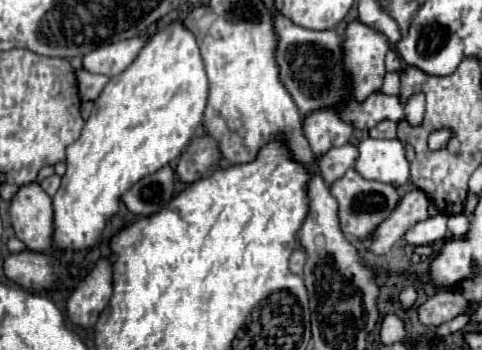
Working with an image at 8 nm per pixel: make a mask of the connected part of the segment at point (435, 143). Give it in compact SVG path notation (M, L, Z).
M442 129L442 131L434 131L432 135L430 135L430 139L428 139L428 145L430 145L430 149L440 149L442 145L446 145L446 141L450 139L450 131L446 131L446 129Z

